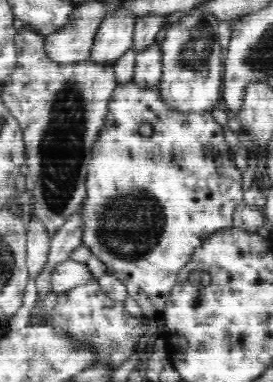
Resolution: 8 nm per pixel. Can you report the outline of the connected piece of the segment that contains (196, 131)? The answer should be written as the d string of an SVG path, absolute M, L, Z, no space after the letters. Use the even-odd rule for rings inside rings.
M133 79L115 88L114 97L110 99L110 109L107 112L104 128L94 142L81 219L82 242L86 244L93 256L106 264L106 272L110 272L114 278L124 283L128 295L137 302L137 306L141 308L142 318L145 319L157 318L161 315L170 298L171 289L178 282L177 276L180 270L191 260L195 248L214 232L231 227L235 209L244 202L243 174L231 159L229 143L225 141L223 135L223 126L217 124L212 114L191 114L191 118L183 118L183 114L167 114L167 110L159 106L159 94L155 94L155 90L160 90L159 85L153 88L142 88Z

